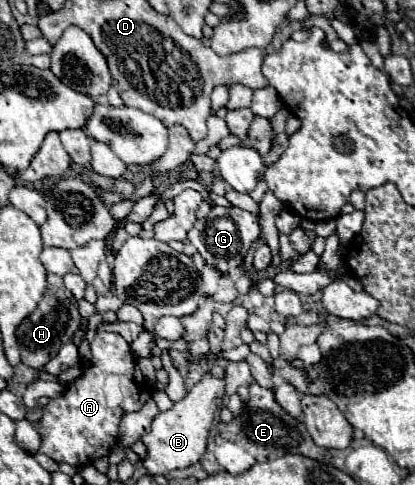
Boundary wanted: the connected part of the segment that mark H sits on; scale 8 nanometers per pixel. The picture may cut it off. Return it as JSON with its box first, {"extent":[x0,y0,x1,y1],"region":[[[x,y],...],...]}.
{"extent":[17,274,81,372],"region":[[[47,274],[47,282],[49,282],[47,294],[39,302],[37,310],[33,314],[29,314],[17,326],[17,342],[19,342],[19,350],[21,350],[21,362],[27,364],[29,368],[37,370],[37,372],[43,370],[45,364],[59,354],[61,346],[65,346],[71,340],[71,336],[75,334],[75,330],[81,326],[77,300],[63,286],[63,278],[57,274]]]}

